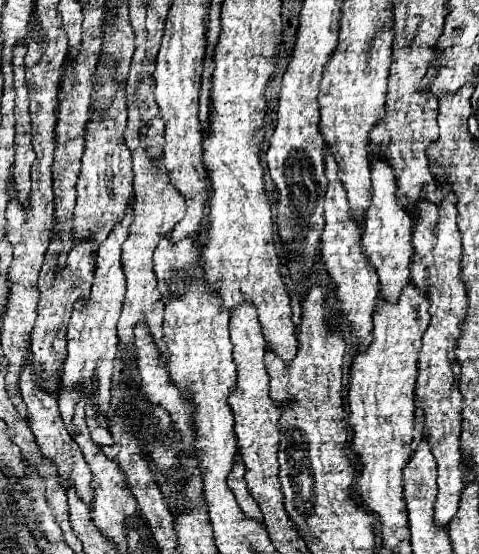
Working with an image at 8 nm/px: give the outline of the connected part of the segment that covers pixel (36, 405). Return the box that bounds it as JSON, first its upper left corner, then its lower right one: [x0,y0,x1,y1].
[19,358,95,510]

